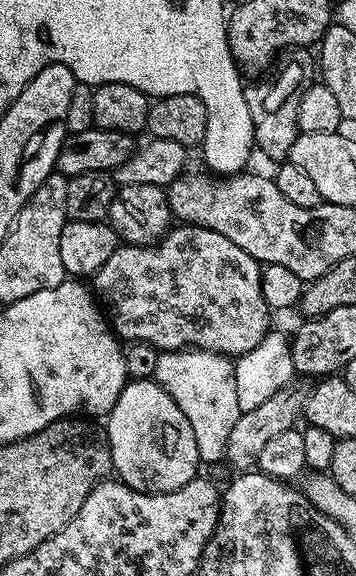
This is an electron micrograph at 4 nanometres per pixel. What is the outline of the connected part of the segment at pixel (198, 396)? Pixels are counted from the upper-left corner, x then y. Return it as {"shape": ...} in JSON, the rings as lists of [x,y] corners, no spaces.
{"shape":[[[199,348],[164,351],[159,354],[153,378],[173,397],[193,425],[200,460],[204,464],[218,459],[220,462],[226,454],[229,434],[242,414],[237,400],[234,362],[228,356]]]}

